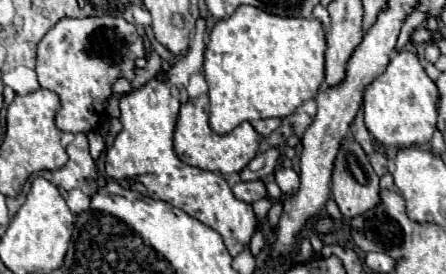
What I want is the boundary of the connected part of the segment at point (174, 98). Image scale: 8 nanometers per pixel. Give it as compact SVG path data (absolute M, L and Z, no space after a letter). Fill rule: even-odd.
M198 19L194 37L190 39L190 47L182 59L172 65L168 71L166 81L152 79L144 87L128 93L120 101L120 121L122 131L118 133L114 145L106 151L106 173L116 181L140 181L146 187L148 197L166 201L190 217L198 219L200 223L212 227L218 231L224 239L226 249L232 255L238 255L246 243L250 243L250 237L256 231L256 215L252 213L252 207L232 195L230 185L222 179L220 173L204 171L198 167L190 167L184 161L180 161L174 153L174 127L176 127L176 115L182 107L182 103L188 101L186 85L192 73L198 73L204 63L204 31L206 21Z

